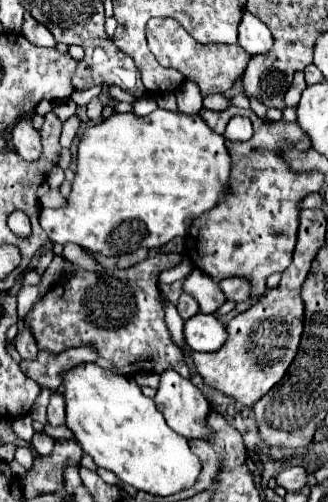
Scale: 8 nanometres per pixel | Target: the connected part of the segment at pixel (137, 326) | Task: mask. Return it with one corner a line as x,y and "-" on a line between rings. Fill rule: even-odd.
157,253
135,267
107,269
107,273
87,273
77,269
73,277
55,285
31,307
25,325
31,327
39,349
61,353
73,347
93,345
99,357
111,361
123,375
143,371
161,375
171,367
179,371
179,375
191,377
183,349
175,345
167,331
163,299
157,287
159,273
177,267
183,257
185,255
179,253

